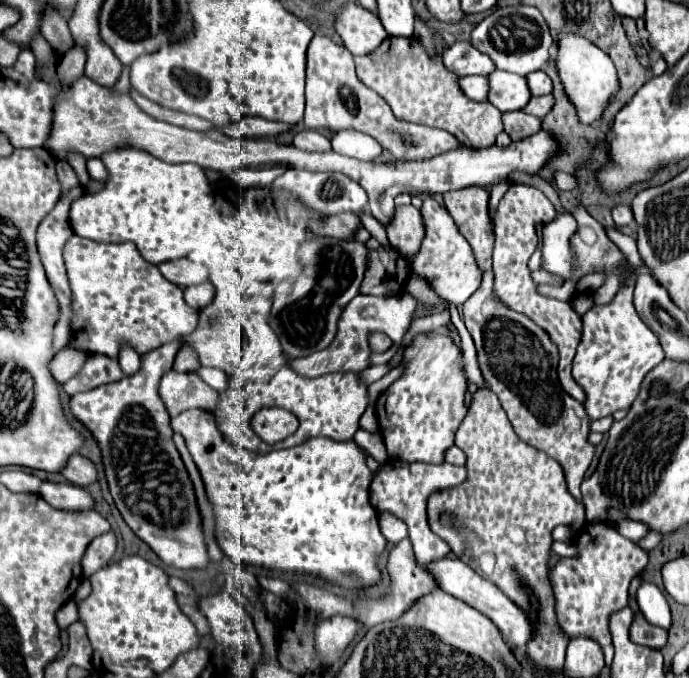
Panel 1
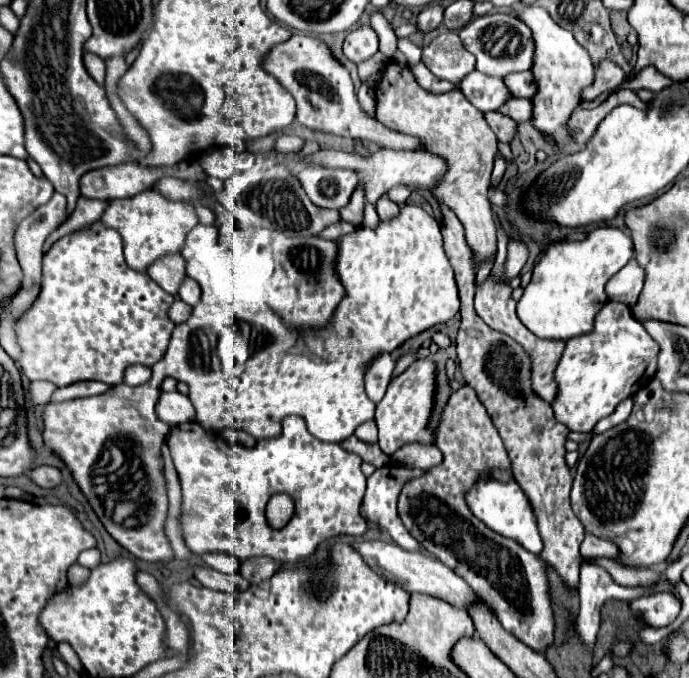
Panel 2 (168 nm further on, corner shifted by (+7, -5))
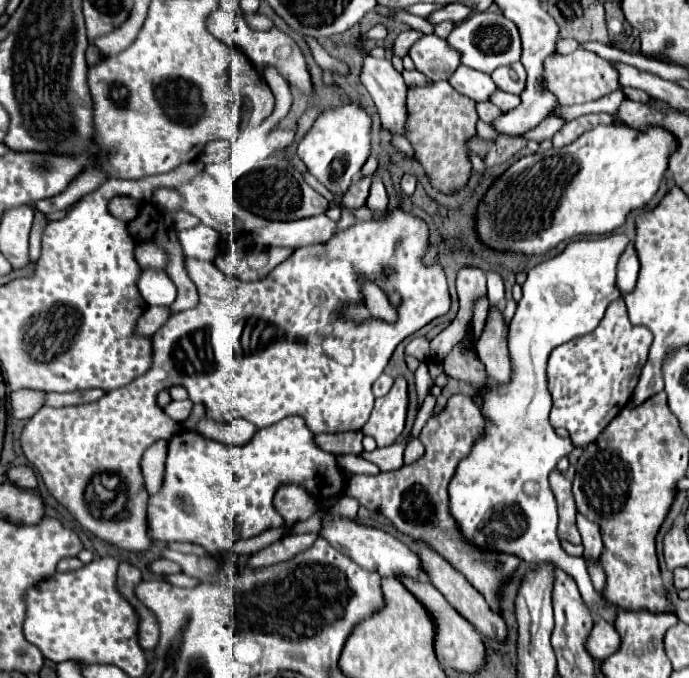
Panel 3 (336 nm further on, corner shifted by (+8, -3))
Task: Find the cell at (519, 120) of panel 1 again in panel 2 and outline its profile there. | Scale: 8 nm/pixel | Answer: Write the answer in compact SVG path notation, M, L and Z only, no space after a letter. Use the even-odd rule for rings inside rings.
M487 112L485 120L491 126L491 130L495 132L495 136L497 136L499 142L509 144L517 136L517 122L513 118L503 116L501 112Z

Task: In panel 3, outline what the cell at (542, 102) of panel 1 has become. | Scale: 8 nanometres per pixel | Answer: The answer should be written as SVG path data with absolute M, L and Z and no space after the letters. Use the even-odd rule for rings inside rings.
M496 90L490 98L492 104L496 104L502 112L510 112L514 110L516 106L520 106L520 96L516 94L508 94L508 92L502 92L502 90Z

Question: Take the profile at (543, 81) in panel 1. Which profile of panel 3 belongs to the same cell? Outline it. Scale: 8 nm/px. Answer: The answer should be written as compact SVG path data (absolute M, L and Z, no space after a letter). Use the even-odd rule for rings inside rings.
M514 62L512 66L500 66L498 70L494 70L492 80L504 92L522 94L524 82L526 82L526 72L524 72L524 66L520 62Z

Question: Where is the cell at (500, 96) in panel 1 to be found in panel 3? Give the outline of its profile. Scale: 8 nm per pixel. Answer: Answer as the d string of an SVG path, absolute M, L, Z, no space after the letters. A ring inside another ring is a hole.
M460 64L456 68L456 72L448 78L448 82L452 84L454 90L458 90L460 94L472 98L474 102L484 102L492 96L492 92L496 90L496 84L492 82L492 78L484 72L476 72L464 64Z

